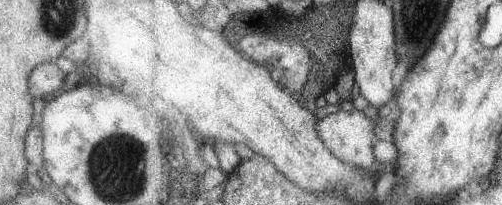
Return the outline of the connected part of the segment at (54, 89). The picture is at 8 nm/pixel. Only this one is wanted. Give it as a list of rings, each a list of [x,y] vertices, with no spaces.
[[[53,62],[38,65],[29,75],[29,91],[34,99],[50,99],[65,91],[66,74]]]

